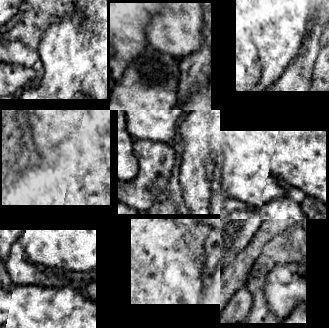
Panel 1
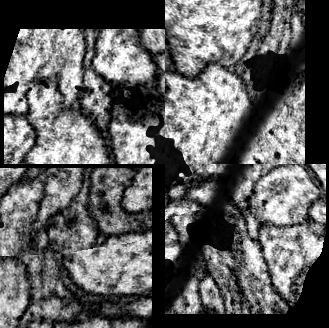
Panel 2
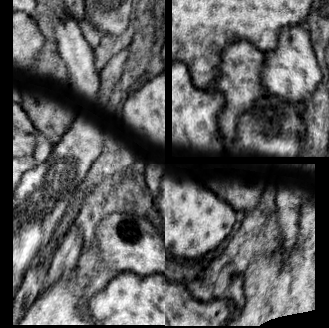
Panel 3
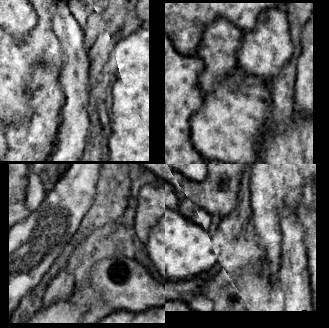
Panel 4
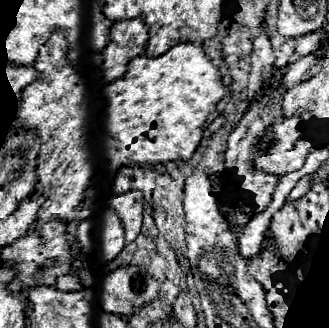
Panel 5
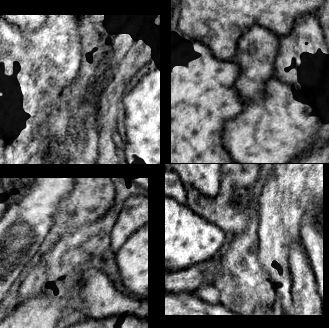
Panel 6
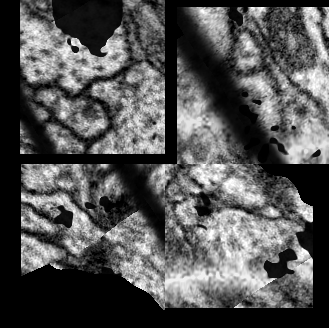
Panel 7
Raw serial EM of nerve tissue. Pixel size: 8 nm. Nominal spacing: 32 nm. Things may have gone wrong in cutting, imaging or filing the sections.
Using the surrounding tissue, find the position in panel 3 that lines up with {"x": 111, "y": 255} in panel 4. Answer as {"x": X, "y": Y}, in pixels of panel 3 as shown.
{"x": 121, "y": 210}

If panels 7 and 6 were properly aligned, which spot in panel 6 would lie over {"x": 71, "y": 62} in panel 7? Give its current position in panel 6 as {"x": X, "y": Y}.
{"x": 203, "y": 83}

